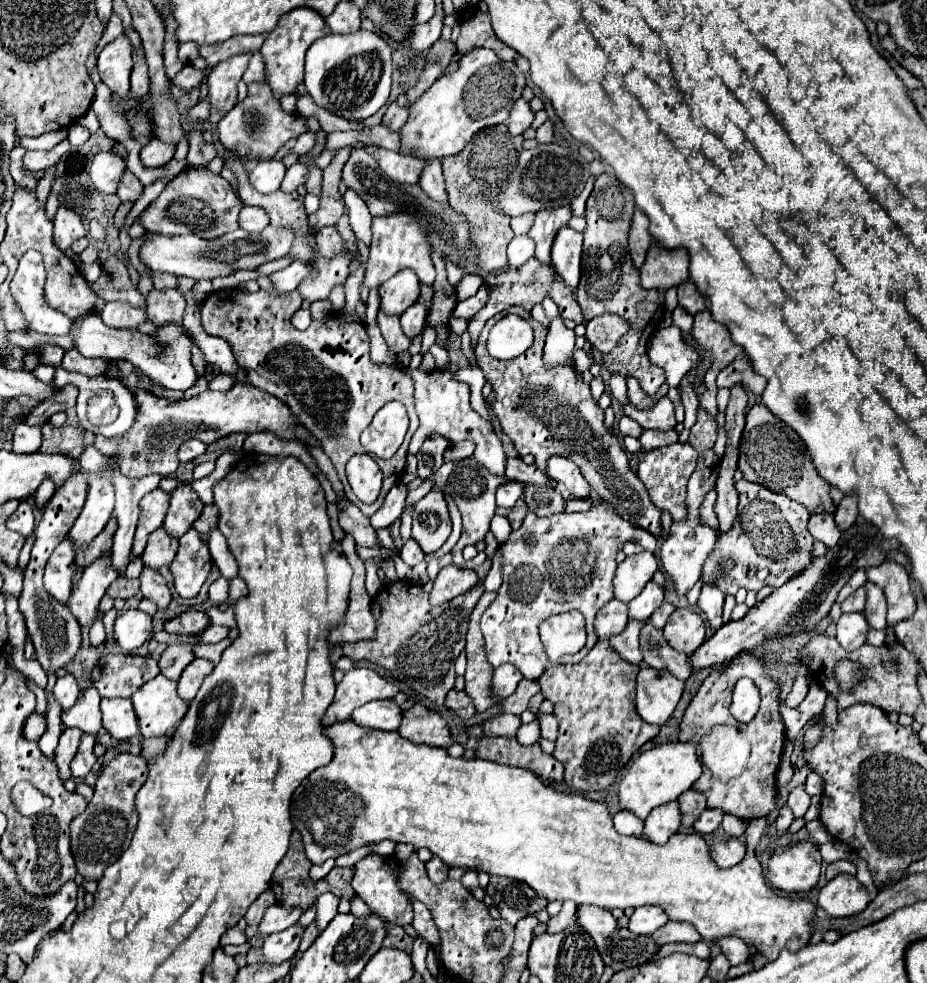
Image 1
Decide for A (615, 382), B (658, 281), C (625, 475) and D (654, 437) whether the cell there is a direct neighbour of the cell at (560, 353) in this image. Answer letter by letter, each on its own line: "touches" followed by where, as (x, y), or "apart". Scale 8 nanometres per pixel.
A: apart
B: apart
C: touches (542, 354)
D: apart

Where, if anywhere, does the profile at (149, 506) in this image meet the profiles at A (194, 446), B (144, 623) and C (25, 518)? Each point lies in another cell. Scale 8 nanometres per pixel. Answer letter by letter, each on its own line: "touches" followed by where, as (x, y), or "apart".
A: apart
B: apart
C: apart

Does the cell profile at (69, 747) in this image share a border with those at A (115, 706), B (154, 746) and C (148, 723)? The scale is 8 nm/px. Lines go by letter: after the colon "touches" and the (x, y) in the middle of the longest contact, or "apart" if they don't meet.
A: apart
B: apart
C: apart

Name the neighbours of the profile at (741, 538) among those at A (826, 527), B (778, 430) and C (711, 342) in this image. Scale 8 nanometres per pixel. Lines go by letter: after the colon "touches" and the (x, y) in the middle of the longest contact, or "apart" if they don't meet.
A: touches (811, 534)
B: touches (779, 493)
C: apart

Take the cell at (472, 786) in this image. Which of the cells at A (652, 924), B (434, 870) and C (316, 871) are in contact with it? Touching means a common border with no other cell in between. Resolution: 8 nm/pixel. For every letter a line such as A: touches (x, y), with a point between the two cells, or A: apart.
A: touches (656, 905)
B: touches (441, 860)
C: touches (324, 861)

